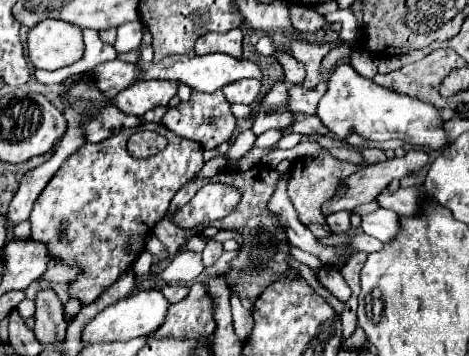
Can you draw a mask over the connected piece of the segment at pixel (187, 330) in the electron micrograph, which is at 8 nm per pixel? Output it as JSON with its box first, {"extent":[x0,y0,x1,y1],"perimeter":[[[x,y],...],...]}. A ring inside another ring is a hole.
{"extent":[155,282,215,336],"perimeter":[[[193,282],[189,294],[169,308],[165,324],[155,336],[211,336],[215,328],[213,298],[203,282]]]}

